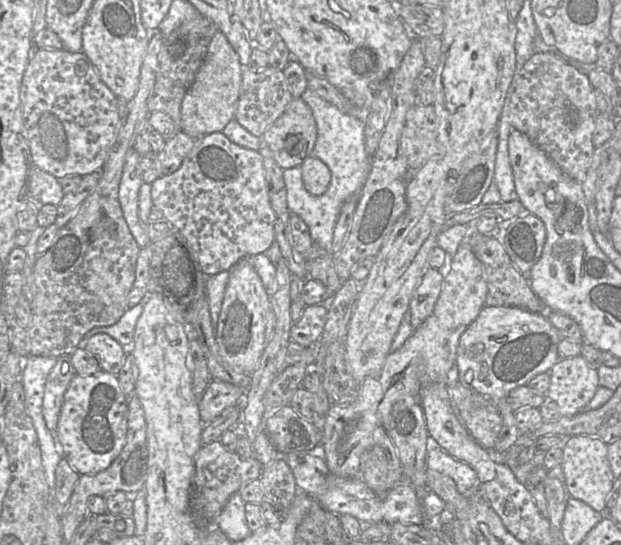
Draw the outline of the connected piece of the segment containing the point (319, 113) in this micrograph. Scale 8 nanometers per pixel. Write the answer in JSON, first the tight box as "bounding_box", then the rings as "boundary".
{"bounding_box":[283,88,371,252],"boundary":[[[309,88],[301,98],[312,110],[317,126],[317,139],[311,156],[322,160],[331,171],[331,181],[322,195],[310,194],[303,182],[301,166],[283,171],[287,190],[287,204],[291,214],[298,215],[307,224],[313,242],[332,252],[334,228],[344,203],[353,195],[360,195],[371,171],[371,157],[365,146],[364,117],[341,112]]]}

